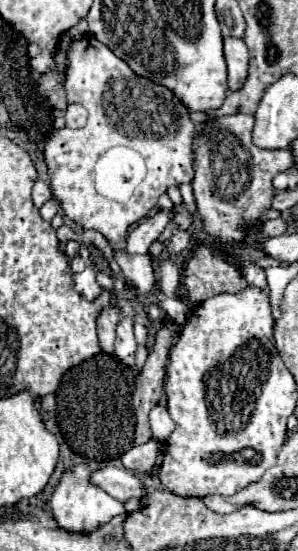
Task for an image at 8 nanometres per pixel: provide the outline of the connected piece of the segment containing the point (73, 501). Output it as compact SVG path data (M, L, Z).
M86 465L72 467L70 471L66 471L62 475L58 487L52 493L52 515L54 515L56 523L60 525L60 529L64 529L68 533L84 533L84 535L90 535L100 525L106 525L112 517L126 513L122 501L116 501L114 497L110 497L102 489L98 489L98 487L94 487L94 485L88 483L90 473L92 471Z

